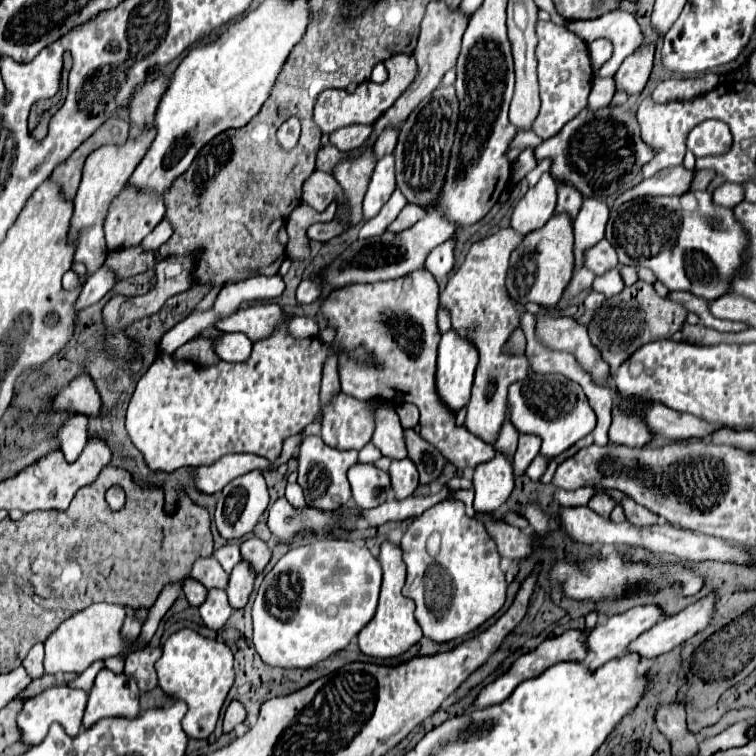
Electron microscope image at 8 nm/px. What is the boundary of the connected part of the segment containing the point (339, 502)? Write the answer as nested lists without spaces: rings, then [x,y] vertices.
[[[307,436],[299,448],[299,484],[305,490],[305,502],[321,510],[337,510],[351,498],[347,470],[357,462],[357,450],[335,450],[321,436]]]

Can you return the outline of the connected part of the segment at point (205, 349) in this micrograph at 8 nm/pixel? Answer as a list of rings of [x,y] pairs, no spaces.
[[[193,338],[187,344],[183,344],[181,348],[177,348],[173,352],[175,360],[193,360],[197,366],[211,366],[221,362],[219,356],[215,356],[215,338]]]

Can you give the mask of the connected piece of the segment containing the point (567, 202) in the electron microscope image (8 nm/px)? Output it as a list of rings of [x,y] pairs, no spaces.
[[[557,180],[557,194],[559,194],[559,200],[557,200],[555,212],[569,212],[575,218],[581,208],[581,200],[583,200],[579,190],[575,190],[575,186],[571,186],[569,182]]]

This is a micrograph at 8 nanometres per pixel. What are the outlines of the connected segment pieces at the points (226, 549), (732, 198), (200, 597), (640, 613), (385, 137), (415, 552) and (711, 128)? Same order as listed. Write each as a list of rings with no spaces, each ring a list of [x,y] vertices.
[[[225,544],[225,546],[221,546],[221,548],[217,548],[217,550],[215,550],[215,554],[213,554],[213,556],[221,562],[221,566],[223,566],[227,572],[231,572],[231,570],[233,570],[233,566],[241,560],[239,546],[237,546],[237,544]]]
[[[725,182],[725,184],[721,184],[719,188],[715,188],[713,190],[713,202],[717,204],[717,206],[735,206],[735,204],[739,204],[743,200],[743,188],[741,188],[741,184],[729,184],[729,182]]]
[[[195,578],[185,580],[183,592],[185,592],[185,596],[187,596],[187,600],[189,600],[191,606],[201,606],[203,600],[205,600],[205,596],[207,596],[207,588],[201,582],[195,582]]]
[[[643,604],[629,608],[623,614],[615,614],[603,624],[597,624],[587,636],[587,648],[593,654],[593,660],[589,662],[591,670],[623,656],[629,648],[629,642],[647,632],[663,616],[665,612],[661,606]]]
[[[387,128],[387,130],[377,138],[377,142],[375,142],[375,160],[391,154],[393,148],[395,148],[395,144],[397,144],[397,130]]]
[[[447,498],[425,510],[403,534],[401,548],[407,564],[403,594],[415,600],[415,618],[433,642],[447,642],[471,632],[505,604],[507,582],[499,568],[495,542],[481,522],[465,514],[461,500]]]
[[[707,120],[695,126],[689,132],[687,148],[697,158],[701,156],[719,156],[731,148],[732,135],[729,128],[719,120]]]

